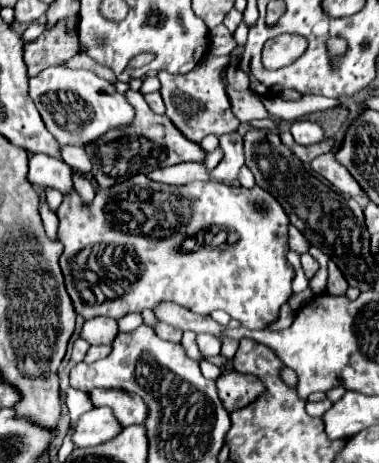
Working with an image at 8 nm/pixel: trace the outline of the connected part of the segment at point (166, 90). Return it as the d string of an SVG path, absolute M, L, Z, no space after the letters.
M208 54L188 74L174 76L174 74L168 74L168 72L158 72L158 80L162 84L160 94L162 94L164 104L166 104L166 116L192 142L198 142L200 144L202 138L208 136L208 134L214 134L214 136L230 134L230 132L236 132L238 126L240 126L240 120L232 112L230 96L228 96L226 86L222 82L222 74L224 74L224 70L230 64L232 64L232 56L230 54L228 56Z

